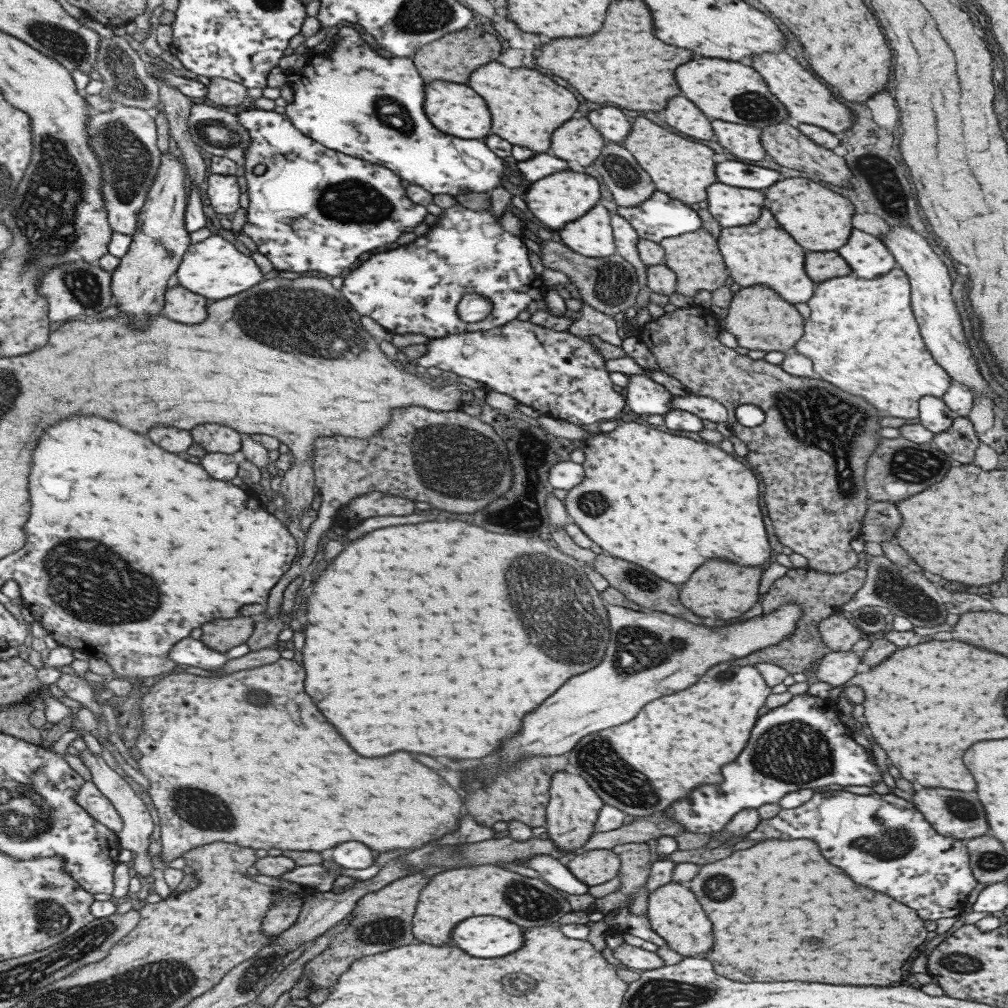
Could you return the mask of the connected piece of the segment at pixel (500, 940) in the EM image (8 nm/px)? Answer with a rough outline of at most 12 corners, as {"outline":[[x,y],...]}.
{"outline":[[471,916],[451,942],[475,958],[497,958],[523,944],[521,927]]}

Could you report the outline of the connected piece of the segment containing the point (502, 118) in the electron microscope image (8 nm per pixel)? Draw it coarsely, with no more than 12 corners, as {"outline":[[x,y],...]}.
{"outline":[[499,62],[471,71],[491,132],[548,152],[571,92]]}

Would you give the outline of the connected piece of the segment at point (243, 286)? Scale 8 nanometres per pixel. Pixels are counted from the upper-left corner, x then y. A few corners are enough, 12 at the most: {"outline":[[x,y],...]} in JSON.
{"outline":[[219,235],[187,247],[172,282],[216,301],[263,275]]}

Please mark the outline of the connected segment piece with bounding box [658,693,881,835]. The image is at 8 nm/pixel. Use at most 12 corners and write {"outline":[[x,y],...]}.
{"outline":[[793,695],[745,750],[658,815],[725,829],[787,792],[879,782],[838,711]]}

